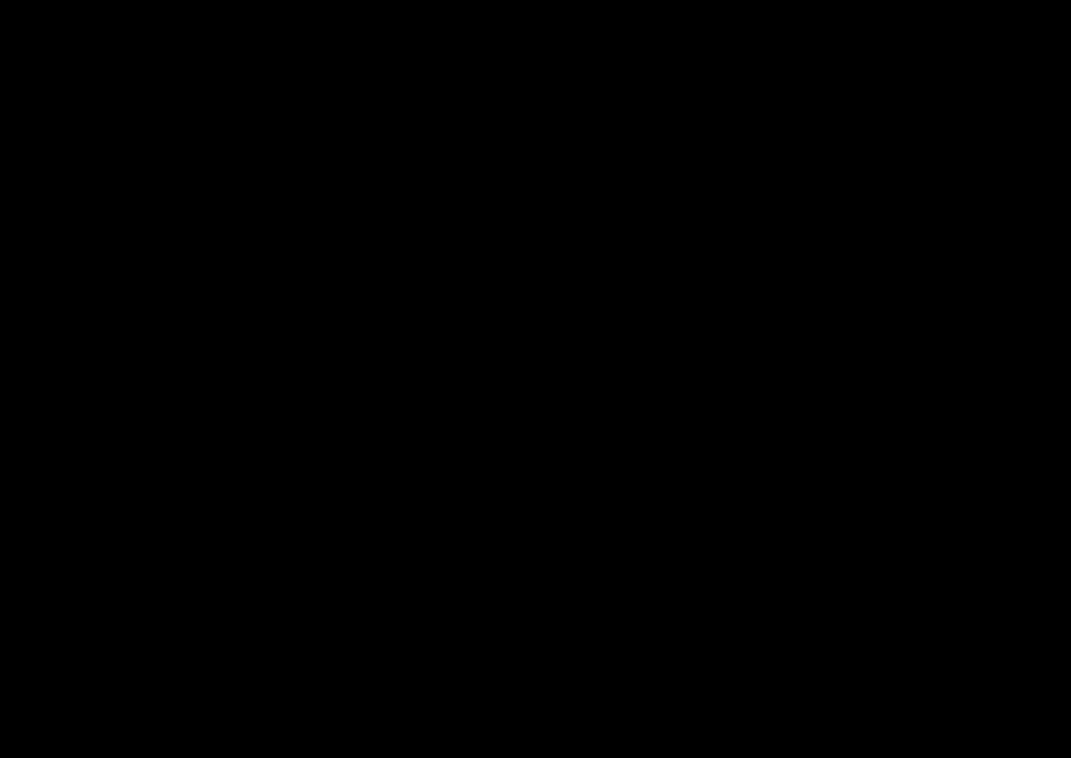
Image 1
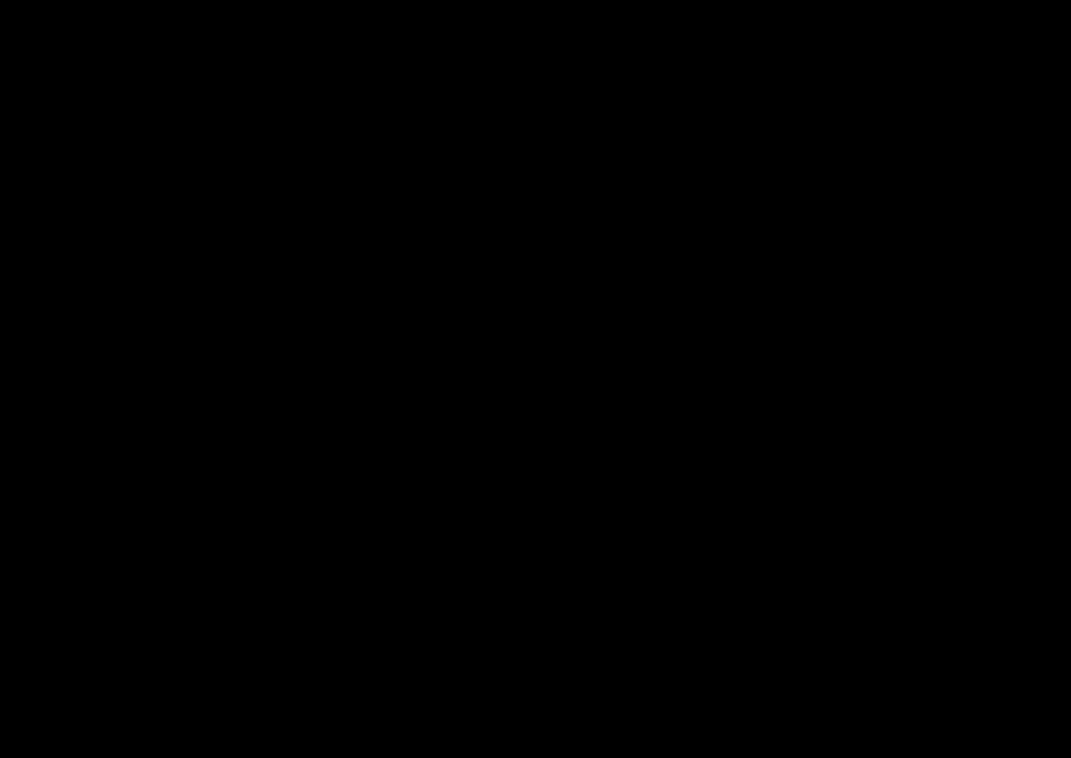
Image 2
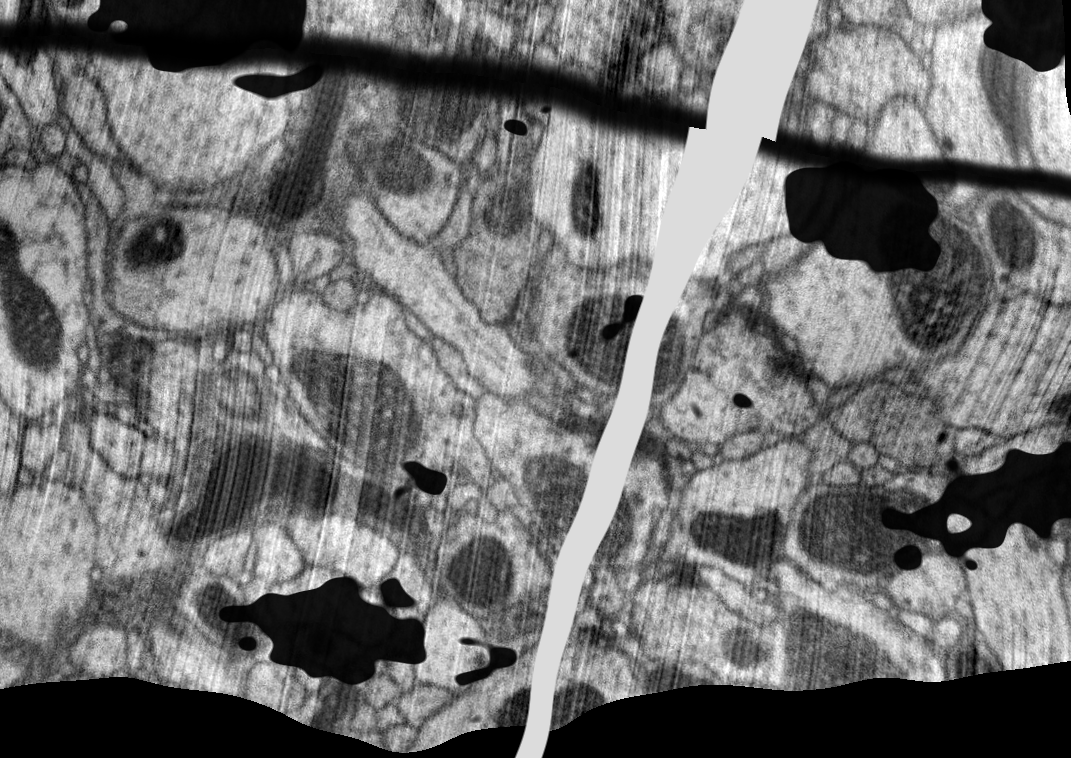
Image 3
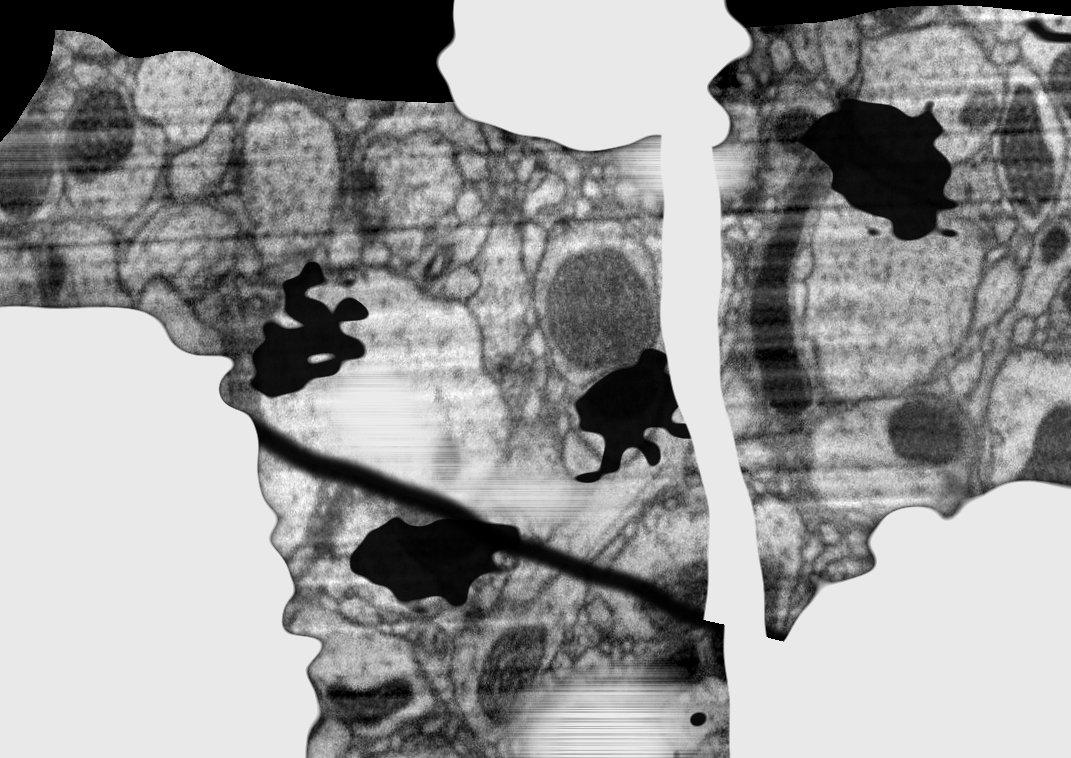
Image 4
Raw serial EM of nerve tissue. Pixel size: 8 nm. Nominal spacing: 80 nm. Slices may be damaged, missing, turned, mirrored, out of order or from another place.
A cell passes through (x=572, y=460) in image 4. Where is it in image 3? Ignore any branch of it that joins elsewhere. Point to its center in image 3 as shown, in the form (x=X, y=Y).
(x=455, y=229)

